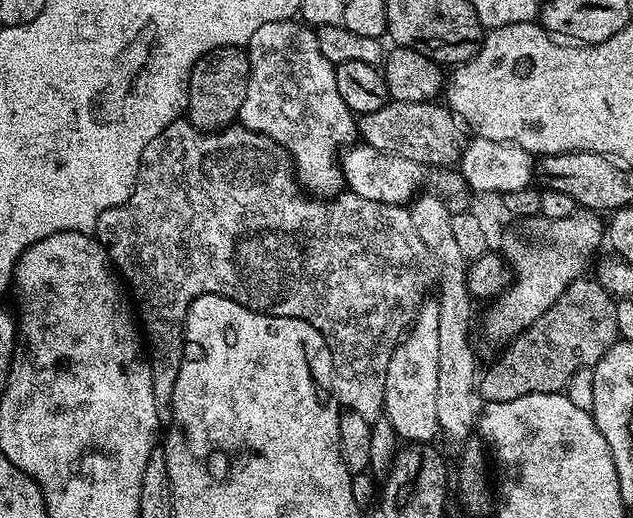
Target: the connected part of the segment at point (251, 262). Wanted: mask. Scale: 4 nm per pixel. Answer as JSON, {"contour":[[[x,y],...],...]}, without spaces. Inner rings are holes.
{"contour":[[[178,117],[160,136],[156,136],[144,148],[144,156],[140,156],[140,169],[134,190],[124,200],[124,204],[108,208],[98,217],[96,237],[106,250],[111,263],[116,267],[121,281],[128,287],[129,297],[136,307],[141,329],[144,331],[144,342],[148,347],[148,361],[152,372],[152,392],[156,396],[156,412],[159,423],[166,424],[170,420],[170,401],[172,388],[176,384],[176,376],[184,361],[182,346],[186,333],[186,313],[192,303],[205,294],[219,294],[232,299],[250,310],[258,310],[261,314],[299,318],[312,328],[316,328],[326,338],[332,356],[334,369],[334,397],[339,407],[356,412],[356,416],[364,416],[370,423],[383,417],[384,380],[388,376],[388,360],[392,360],[392,352],[406,336],[406,331],[414,325],[414,318],[427,301],[429,290],[435,289],[438,282],[438,264],[434,261],[428,244],[420,240],[420,232],[412,225],[412,216],[405,205],[380,204],[380,200],[364,200],[364,196],[356,196],[349,192],[334,195],[325,200],[304,192],[300,185],[294,162],[283,146],[276,140],[264,136],[260,132],[252,132],[241,124],[226,127],[225,130],[198,130],[185,117]]]}

